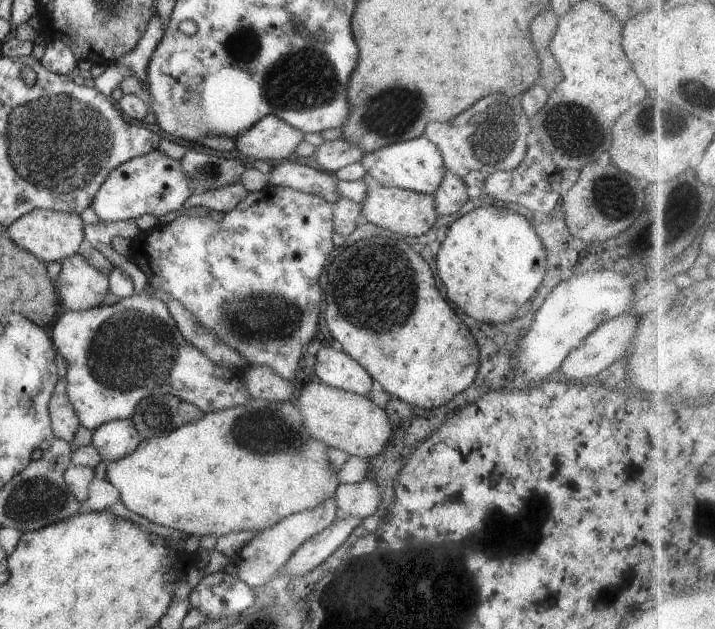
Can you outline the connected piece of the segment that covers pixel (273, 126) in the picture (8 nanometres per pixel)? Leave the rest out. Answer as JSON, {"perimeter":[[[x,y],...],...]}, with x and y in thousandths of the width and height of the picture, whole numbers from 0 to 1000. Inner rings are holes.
{"perimeter":[[[376,183],[358,194],[344,210],[336,210],[327,219],[330,238],[338,248],[354,256],[364,254],[408,254],[417,229],[425,224],[425,211],[397,191]]]}

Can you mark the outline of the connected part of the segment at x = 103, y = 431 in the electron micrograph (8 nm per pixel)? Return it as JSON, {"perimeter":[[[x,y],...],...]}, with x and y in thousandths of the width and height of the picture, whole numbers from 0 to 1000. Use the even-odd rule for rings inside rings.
{"perimeter":[[[166,666],[140,674],[131,684],[129,707],[137,715],[141,731],[151,738],[189,719],[199,700],[185,668]]]}

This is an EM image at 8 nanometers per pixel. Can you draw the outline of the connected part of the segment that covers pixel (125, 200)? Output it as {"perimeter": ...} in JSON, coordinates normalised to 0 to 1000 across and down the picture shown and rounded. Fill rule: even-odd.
{"perimeter":[[[224,238],[199,245],[159,267],[129,318],[140,351],[162,353],[190,350],[201,340],[220,343],[221,348],[235,337],[252,337],[260,318],[274,304],[263,277],[255,272],[255,261]]]}

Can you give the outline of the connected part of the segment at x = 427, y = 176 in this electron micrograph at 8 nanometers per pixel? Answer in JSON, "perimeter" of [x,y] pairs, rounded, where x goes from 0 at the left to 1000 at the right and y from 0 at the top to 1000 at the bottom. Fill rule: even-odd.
{"perimeter":[[[593,215],[531,235],[526,242],[515,242],[508,248],[505,261],[524,293],[585,308],[607,308],[627,277],[613,235]]]}

